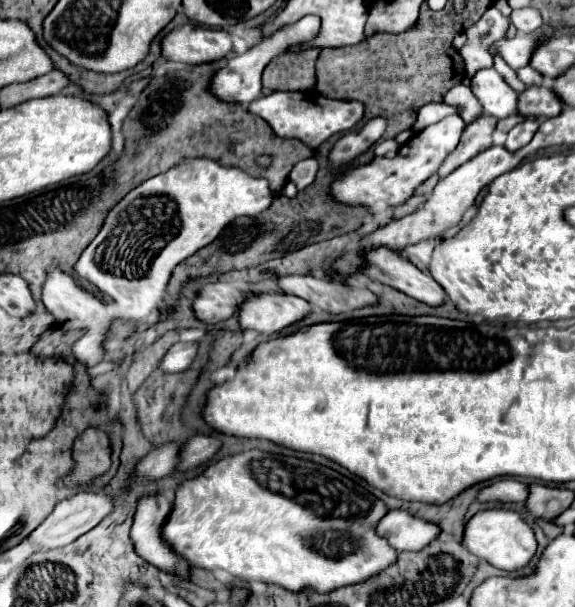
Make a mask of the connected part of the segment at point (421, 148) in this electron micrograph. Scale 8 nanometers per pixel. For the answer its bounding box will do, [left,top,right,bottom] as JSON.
[330,116,466,208]

